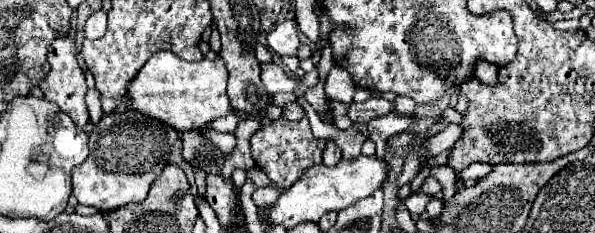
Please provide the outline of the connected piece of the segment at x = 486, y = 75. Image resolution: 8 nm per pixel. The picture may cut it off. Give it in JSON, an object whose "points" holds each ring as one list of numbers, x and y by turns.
{"points":[[480,61,480,65,476,65,476,77,478,77,482,83,498,85,498,67]]}

